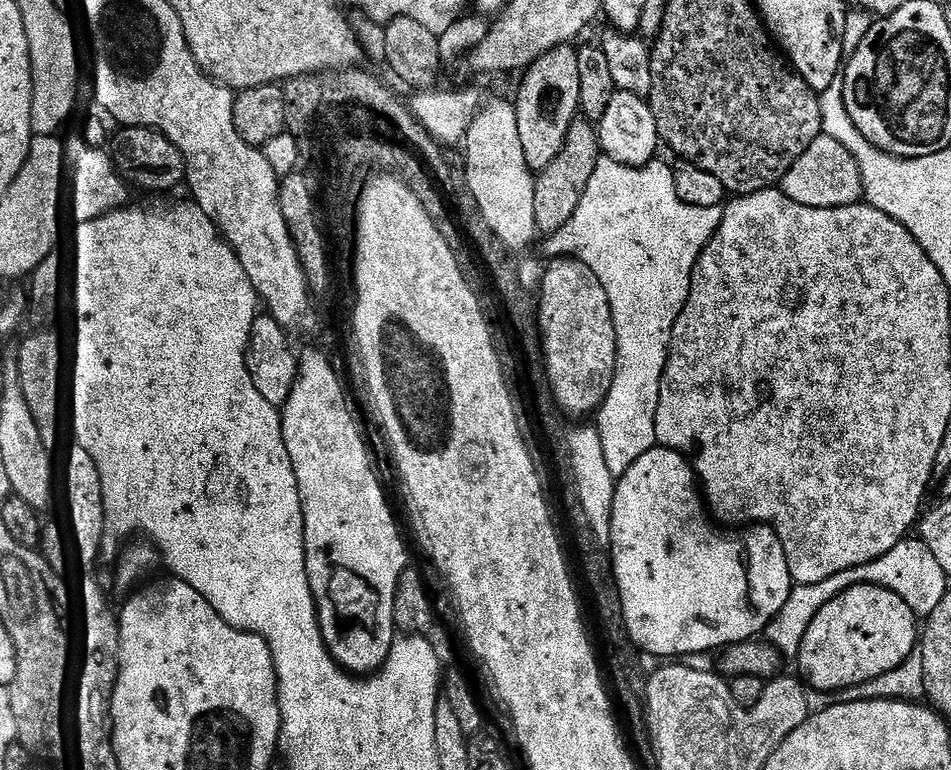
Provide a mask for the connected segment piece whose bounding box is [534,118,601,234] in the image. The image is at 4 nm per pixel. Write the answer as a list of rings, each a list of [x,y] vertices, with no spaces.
[[[576,118],[568,126],[560,153],[545,168],[539,169],[534,186],[534,218],[540,234],[551,234],[561,228],[574,212],[586,182],[601,155],[598,132],[587,119]]]

